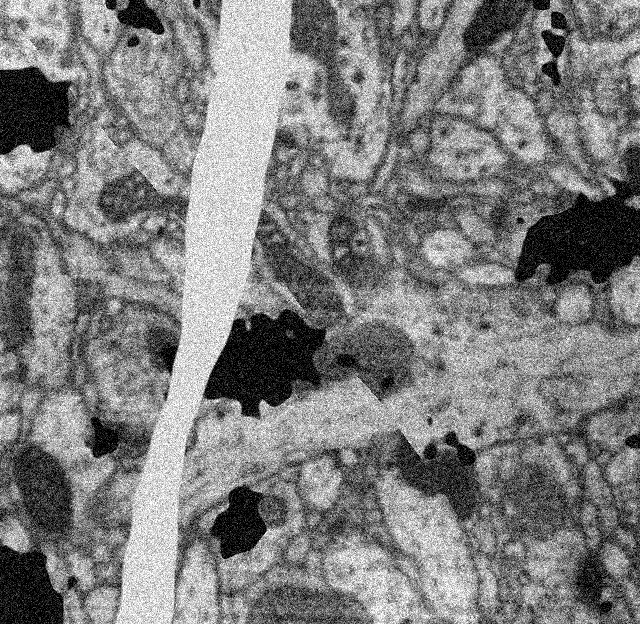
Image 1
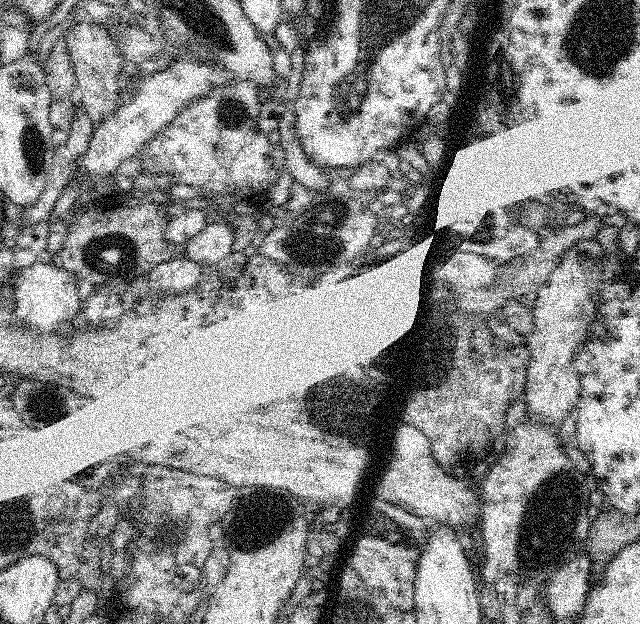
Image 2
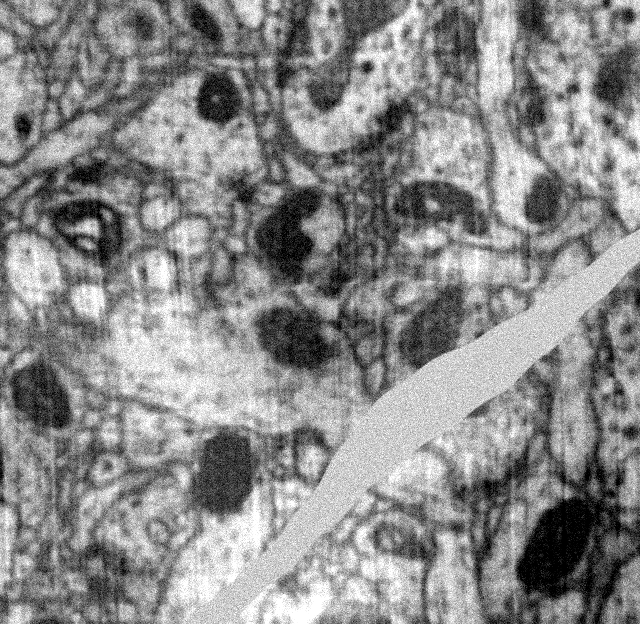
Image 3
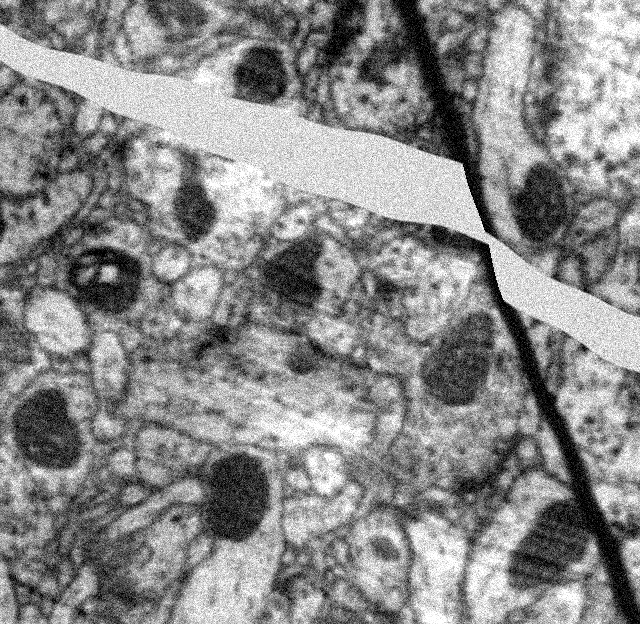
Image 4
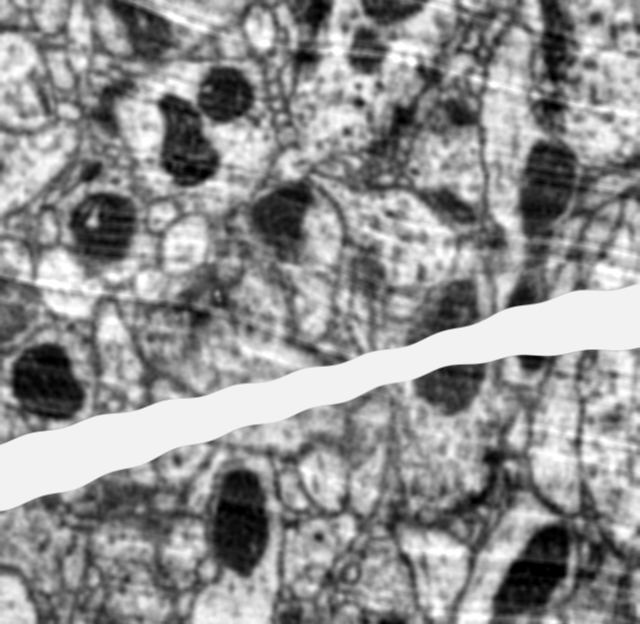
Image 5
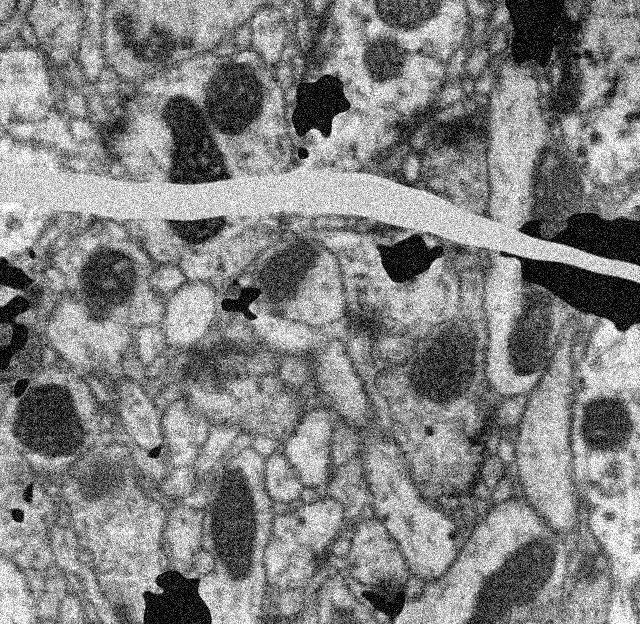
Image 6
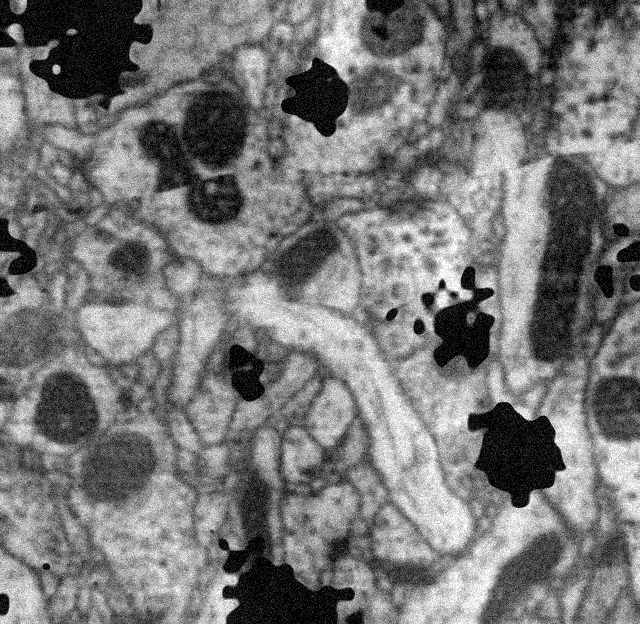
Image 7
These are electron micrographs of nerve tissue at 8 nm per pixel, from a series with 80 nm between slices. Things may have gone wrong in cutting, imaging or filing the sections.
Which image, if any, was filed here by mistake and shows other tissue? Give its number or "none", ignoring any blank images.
none

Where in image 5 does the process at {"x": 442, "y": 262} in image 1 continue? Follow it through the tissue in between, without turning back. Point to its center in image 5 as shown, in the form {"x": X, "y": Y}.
{"x": 184, "y": 246}

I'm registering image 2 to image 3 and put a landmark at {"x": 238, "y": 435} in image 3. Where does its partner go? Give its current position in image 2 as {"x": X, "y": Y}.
{"x": 276, "y": 493}

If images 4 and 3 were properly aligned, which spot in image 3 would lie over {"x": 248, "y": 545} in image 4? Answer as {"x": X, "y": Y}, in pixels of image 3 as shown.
{"x": 235, "y": 530}

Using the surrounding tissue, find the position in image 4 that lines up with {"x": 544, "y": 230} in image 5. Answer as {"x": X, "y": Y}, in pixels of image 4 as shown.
{"x": 539, "y": 256}

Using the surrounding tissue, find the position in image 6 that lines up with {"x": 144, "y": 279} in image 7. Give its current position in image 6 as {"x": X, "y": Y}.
{"x": 125, "y": 296}

